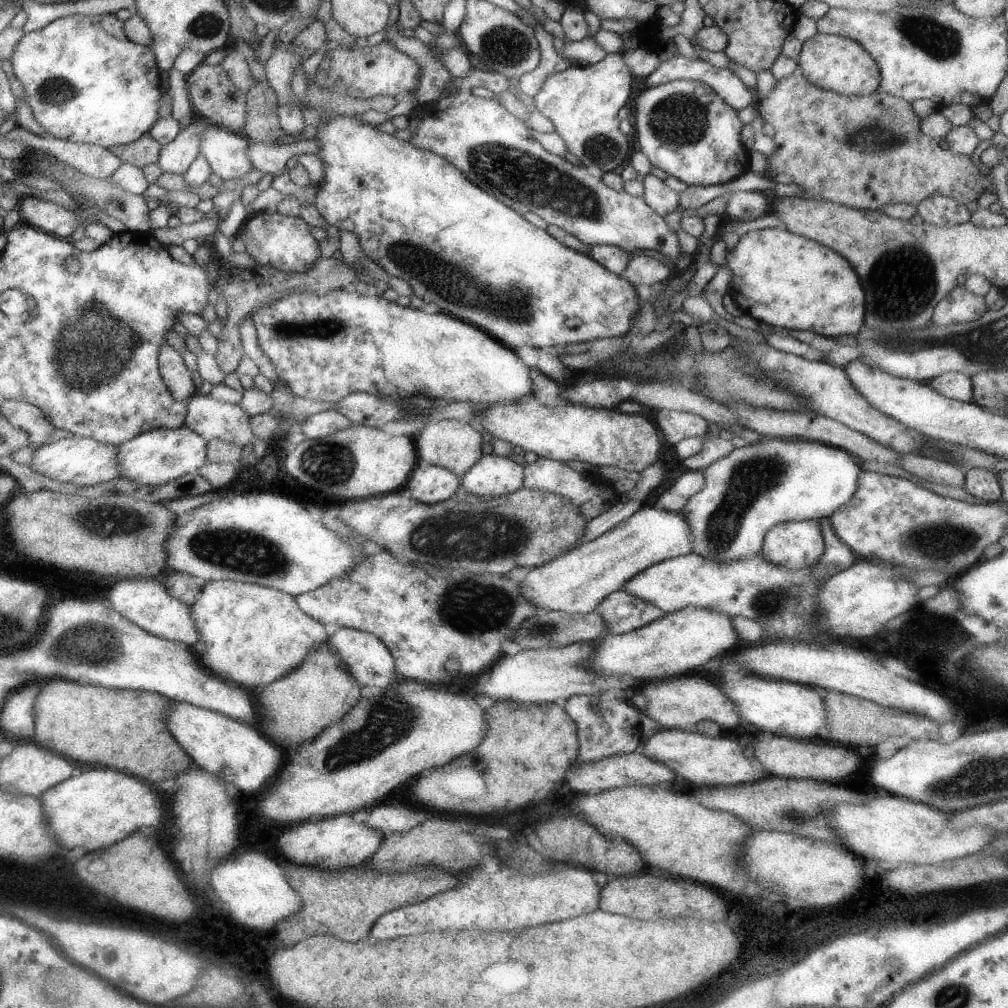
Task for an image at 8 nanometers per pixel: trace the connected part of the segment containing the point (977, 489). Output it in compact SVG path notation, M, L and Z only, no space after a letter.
M968 468L964 471L964 490L974 498L988 503L1000 501L1002 492L997 474L982 468Z

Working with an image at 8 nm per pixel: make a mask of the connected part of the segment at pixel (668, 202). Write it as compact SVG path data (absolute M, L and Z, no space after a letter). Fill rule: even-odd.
M648 173L644 176L642 184L644 188L642 198L655 214L663 217L676 211L679 206L679 194L669 189L663 180Z

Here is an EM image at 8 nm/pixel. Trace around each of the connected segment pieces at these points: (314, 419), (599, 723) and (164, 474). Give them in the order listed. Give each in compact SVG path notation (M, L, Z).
M324 410L322 412L306 416L305 420L299 424L296 431L301 432L307 439L315 439L322 436L329 436L333 432L351 428L354 423L342 414L333 410Z
M589 695L570 696L563 710L575 724L579 748L576 758L578 762L593 762L607 756L637 752L641 749L644 739L664 729L661 724L647 719L639 709L620 702L615 697L604 700Z
M185 426L151 429L117 445L119 478L127 478L145 486L154 487L177 480L183 474L196 473L205 461L206 440Z

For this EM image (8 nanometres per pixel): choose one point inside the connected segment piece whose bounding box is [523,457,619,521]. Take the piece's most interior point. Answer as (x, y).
(592, 494)

